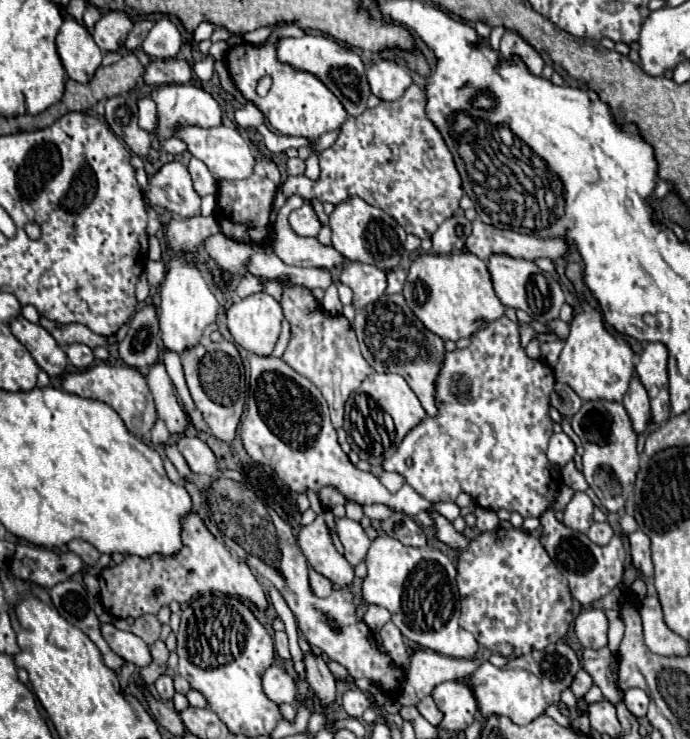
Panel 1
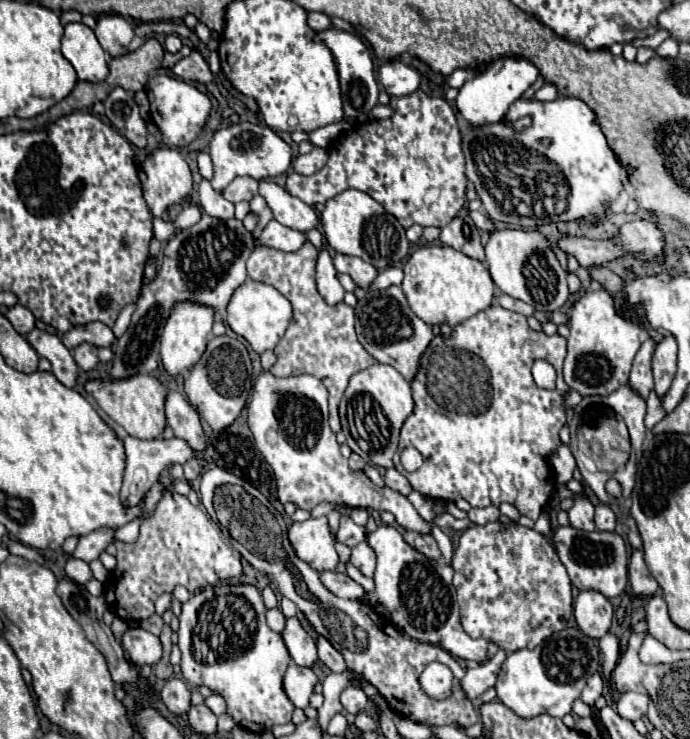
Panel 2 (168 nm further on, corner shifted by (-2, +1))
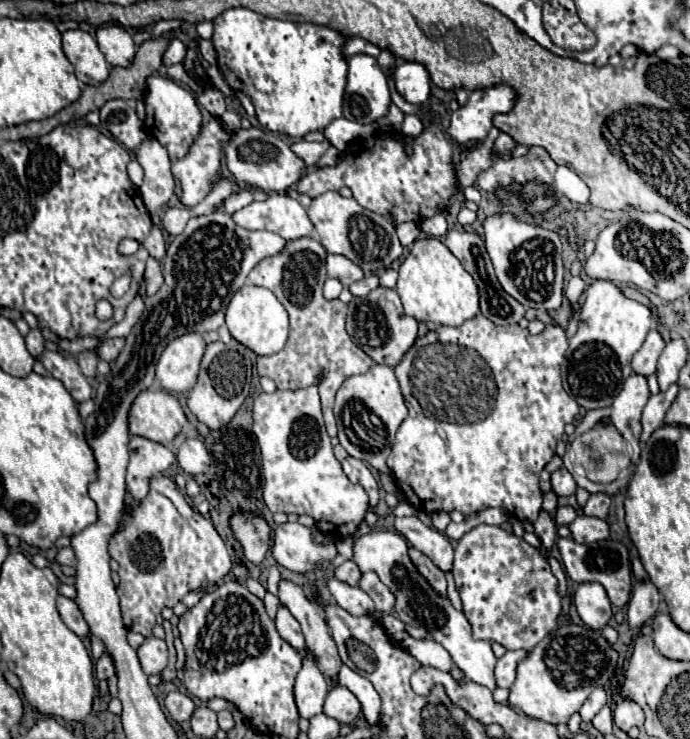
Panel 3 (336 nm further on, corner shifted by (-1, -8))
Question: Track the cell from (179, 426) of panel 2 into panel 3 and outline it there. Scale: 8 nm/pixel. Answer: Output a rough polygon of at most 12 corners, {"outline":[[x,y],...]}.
{"outline":[[187,439],[177,463],[189,475],[205,473],[211,455],[199,439]]}

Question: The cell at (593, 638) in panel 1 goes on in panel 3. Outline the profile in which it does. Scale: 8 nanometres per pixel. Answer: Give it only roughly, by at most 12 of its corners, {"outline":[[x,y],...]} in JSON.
{"outline":[[581,583],[573,603],[581,621],[593,631],[613,617],[599,583]]}

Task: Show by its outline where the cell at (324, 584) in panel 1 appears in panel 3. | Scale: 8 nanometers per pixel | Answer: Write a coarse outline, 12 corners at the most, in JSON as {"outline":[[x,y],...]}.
{"outline":[[329,579],[335,603],[351,615],[373,615],[373,599],[359,587]]}

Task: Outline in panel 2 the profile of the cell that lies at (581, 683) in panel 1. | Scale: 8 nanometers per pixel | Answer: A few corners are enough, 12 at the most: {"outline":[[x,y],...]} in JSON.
{"outline":[[594,674],[582,690],[588,706],[602,696],[602,674]]}

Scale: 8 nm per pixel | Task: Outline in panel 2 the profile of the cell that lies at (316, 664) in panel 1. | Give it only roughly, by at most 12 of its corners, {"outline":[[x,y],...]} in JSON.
{"outline":[[296,616],[282,638],[298,666],[318,662],[314,636]]}

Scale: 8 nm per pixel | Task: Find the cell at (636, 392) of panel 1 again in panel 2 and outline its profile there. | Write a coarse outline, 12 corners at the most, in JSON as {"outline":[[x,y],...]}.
{"outline":[[646,338],[632,362],[630,386],[644,398],[654,388],[652,354]]}

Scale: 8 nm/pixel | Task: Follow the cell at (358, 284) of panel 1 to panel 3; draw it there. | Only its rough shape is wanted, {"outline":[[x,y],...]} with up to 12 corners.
{"outline":[[327,255],[327,275],[345,287],[365,275],[343,255]]}

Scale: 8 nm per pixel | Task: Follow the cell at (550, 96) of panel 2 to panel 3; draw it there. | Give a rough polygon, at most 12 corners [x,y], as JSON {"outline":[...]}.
{"outline":[[509,133],[497,137],[493,149],[501,153],[511,151],[515,141]]}

